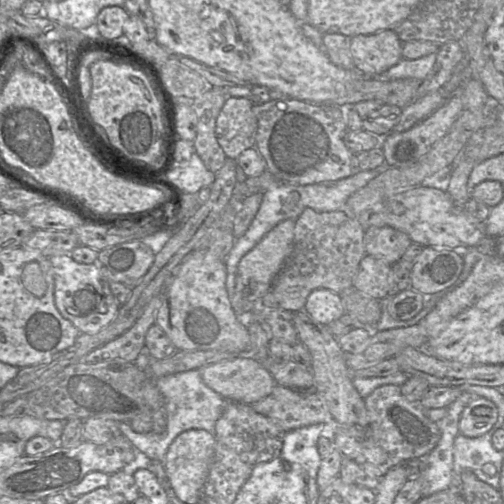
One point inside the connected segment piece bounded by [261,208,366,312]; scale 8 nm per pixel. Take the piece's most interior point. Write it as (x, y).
(328, 246)

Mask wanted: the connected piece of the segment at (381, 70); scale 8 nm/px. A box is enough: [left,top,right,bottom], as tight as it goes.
[351,30,402,77]

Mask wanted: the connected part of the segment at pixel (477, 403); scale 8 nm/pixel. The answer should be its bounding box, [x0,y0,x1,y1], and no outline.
[459,397,498,438]

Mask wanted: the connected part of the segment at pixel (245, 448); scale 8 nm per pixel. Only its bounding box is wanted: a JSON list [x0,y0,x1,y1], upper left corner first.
[214,401,286,466]

